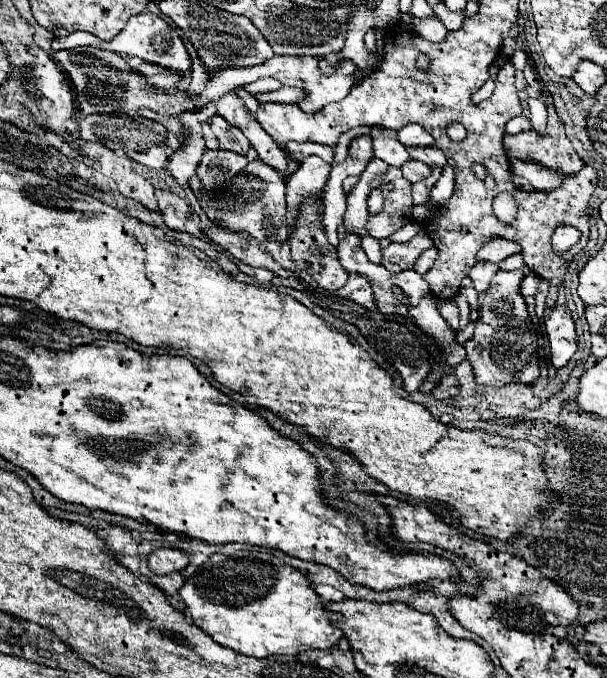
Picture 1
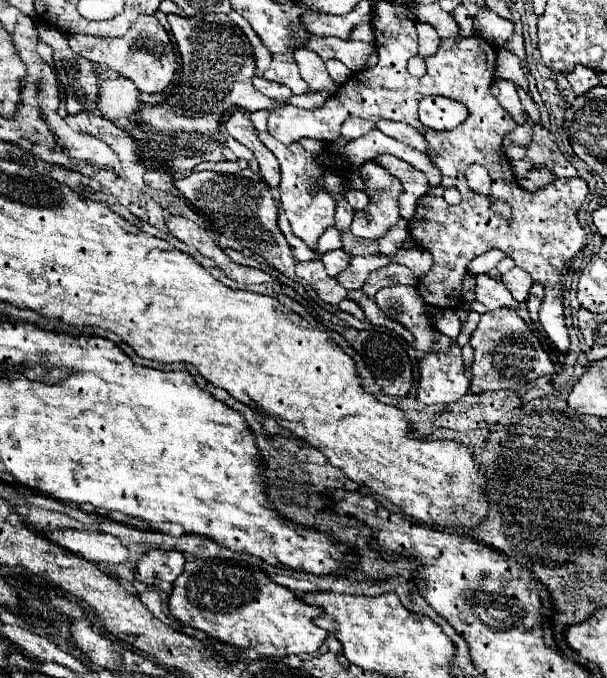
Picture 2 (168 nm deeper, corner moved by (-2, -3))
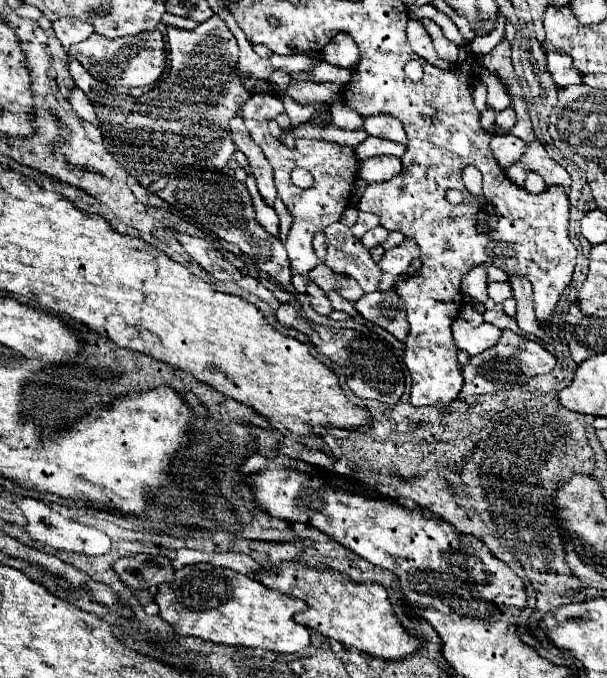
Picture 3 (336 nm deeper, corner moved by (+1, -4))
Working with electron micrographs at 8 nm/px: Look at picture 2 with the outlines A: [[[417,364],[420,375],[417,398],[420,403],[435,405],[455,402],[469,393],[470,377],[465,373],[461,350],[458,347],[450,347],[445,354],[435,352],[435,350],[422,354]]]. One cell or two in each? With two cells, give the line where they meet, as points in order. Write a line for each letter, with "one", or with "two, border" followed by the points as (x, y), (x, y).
A: one

